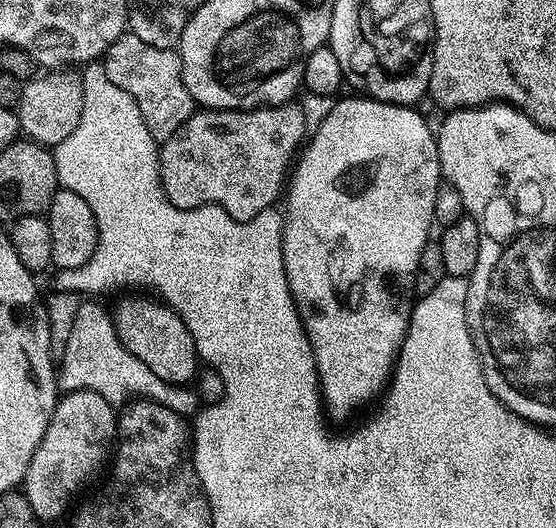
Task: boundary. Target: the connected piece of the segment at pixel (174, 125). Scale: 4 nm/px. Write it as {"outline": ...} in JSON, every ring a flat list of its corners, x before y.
{"outline":[[128,31,122,33,109,50,103,55,103,64,111,83,127,91,135,103,139,103,139,111,143,115,143,123,147,123,147,131,154,141,163,143,183,127,183,123,195,112,193,96,183,83,181,55,177,49,151,47,151,43,143,43,139,35]]}

